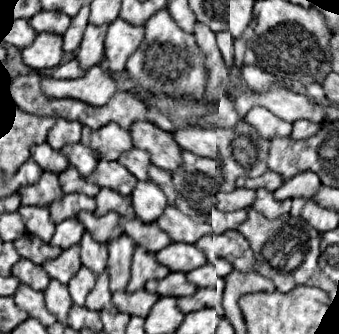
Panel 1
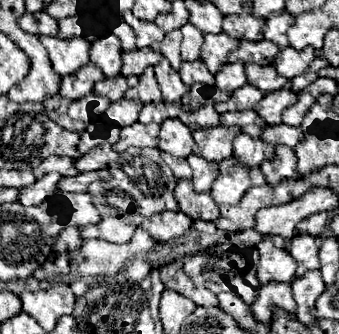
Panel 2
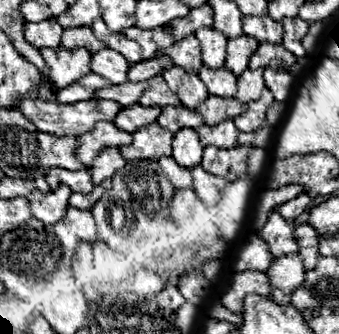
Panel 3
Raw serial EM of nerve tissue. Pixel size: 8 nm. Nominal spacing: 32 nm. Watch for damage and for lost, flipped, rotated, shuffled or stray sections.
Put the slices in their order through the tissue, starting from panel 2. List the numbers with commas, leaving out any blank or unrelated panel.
2, 1, 3

